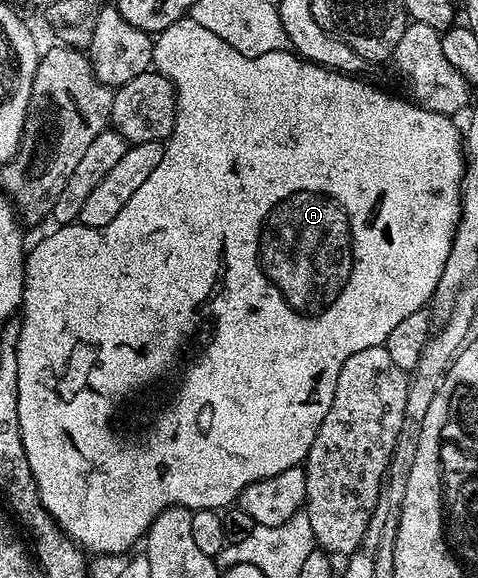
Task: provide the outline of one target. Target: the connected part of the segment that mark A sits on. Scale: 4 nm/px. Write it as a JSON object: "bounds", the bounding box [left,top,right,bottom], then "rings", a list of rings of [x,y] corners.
{"bounds":[16,16,444,555],"rings":[[[187,16],[187,17],[185,17],[185,18],[181,18],[181,19],[180,19],[180,20],[176,20],[176,24],[168,24],[168,28],[164,28],[164,29],[163,29],[163,30],[162,30],[162,31],[160,31],[160,33],[159,33],[159,34],[158,34],[158,35],[157,35],[157,37],[155,37],[155,38],[154,38],[154,61],[153,61],[153,63],[152,63],[152,66],[153,66],[153,69],[155,69],[155,70],[157,70],[157,71],[158,71],[158,73],[160,73],[160,74],[162,74],[162,75],[163,75],[163,76],[164,76],[164,77],[165,77],[165,78],[167,78],[167,80],[168,80],[168,81],[169,81],[169,82],[172,82],[172,83],[173,83],[173,84],[174,84],[174,95],[175,95],[175,96],[176,96],[176,116],[175,116],[175,117],[174,117],[174,131],[172,131],[172,132],[171,132],[171,134],[170,134],[170,136],[169,136],[169,138],[167,138],[167,139],[165,139],[165,142],[164,142],[164,145],[163,145],[163,147],[162,147],[162,159],[161,159],[161,160],[160,160],[160,164],[156,164],[156,169],[155,169],[155,170],[153,170],[153,172],[152,172],[152,176],[148,176],[148,180],[144,180],[144,184],[140,184],[140,188],[136,188],[136,193],[134,193],[134,195],[133,195],[133,196],[132,196],[132,200],[128,200],[128,204],[124,204],[124,208],[120,208],[120,212],[116,212],[116,216],[112,216],[112,220],[108,220],[108,224],[104,224],[104,225],[103,225],[103,226],[101,226],[101,227],[100,227],[100,228],[88,228],[88,227],[87,227],[87,226],[83,226],[83,225],[81,225],[81,224],[71,224],[71,225],[68,225],[68,226],[58,226],[58,227],[57,227],[57,228],[54,228],[54,231],[52,231],[52,232],[51,232],[51,234],[50,234],[50,235],[48,235],[48,236],[47,236],[47,238],[42,238],[42,239],[40,239],[40,240],[39,240],[39,242],[38,242],[38,243],[36,243],[36,244],[35,244],[35,246],[34,246],[34,247],[32,247],[32,248],[31,248],[31,247],[29,247],[29,250],[28,250],[28,253],[27,253],[27,255],[26,255],[26,275],[25,275],[25,276],[24,276],[24,292],[23,292],[23,293],[22,293],[22,305],[21,305],[21,307],[20,307],[20,319],[21,319],[21,318],[22,318],[22,322],[21,322],[21,321],[20,321],[20,325],[19,325],[19,326],[18,326],[18,341],[17,341],[17,343],[16,343],[16,345],[17,345],[17,347],[18,347],[18,351],[17,351],[17,352],[16,352],[16,377],[17,377],[17,380],[18,380],[18,432],[19,432],[19,434],[21,434],[21,436],[22,436],[22,447],[23,447],[23,448],[24,448],[24,452],[25,452],[25,453],[26,453],[26,463],[27,463],[27,464],[28,464],[28,468],[29,468],[29,469],[30,469],[30,475],[32,475],[32,477],[33,477],[33,478],[34,478],[34,489],[35,489],[35,491],[36,491],[36,498],[37,498],[37,501],[38,501],[38,502],[39,502],[39,503],[40,503],[40,505],[41,505],[41,507],[42,507],[42,509],[43,509],[43,510],[45,510],[45,511],[46,511],[46,513],[47,513],[47,514],[49,514],[49,515],[50,515],[50,517],[51,517],[51,519],[53,519],[53,521],[54,521],[54,522],[55,522],[55,523],[56,523],[56,525],[57,525],[57,527],[58,527],[58,529],[59,529],[59,530],[61,530],[61,531],[62,531],[62,533],[63,533],[63,534],[65,534],[65,535],[66,535],[66,537],[67,537],[67,538],[70,538],[70,539],[72,539],[72,540],[73,540],[73,541],[74,541],[74,542],[77,542],[77,543],[78,543],[78,545],[79,545],[79,546],[81,546],[81,547],[82,547],[82,549],[83,549],[83,551],[86,551],[86,552],[89,552],[89,553],[90,553],[90,554],[91,554],[91,555],[93,555],[93,554],[92,554],[92,553],[94,553],[94,554],[118,554],[118,553],[120,553],[120,552],[121,552],[121,550],[126,550],[126,549],[128,549],[128,548],[129,548],[129,546],[130,546],[130,545],[132,545],[132,544],[133,544],[133,542],[134,542],[134,541],[136,541],[136,540],[137,540],[137,538],[138,538],[138,541],[139,541],[139,539],[141,539],[141,538],[142,538],[142,537],[143,537],[143,535],[145,535],[145,533],[146,533],[146,531],[147,531],[147,530],[149,530],[149,528],[150,528],[150,525],[151,525],[151,524],[152,524],[152,520],[153,520],[153,519],[154,519],[154,518],[155,518],[155,517],[156,517],[156,516],[160,516],[160,512],[164,512],[164,511],[165,511],[165,510],[166,510],[166,508],[167,508],[167,506],[184,506],[184,507],[186,507],[186,509],[187,509],[187,510],[189,510],[189,511],[191,511],[191,512],[193,512],[193,511],[195,511],[195,510],[217,510],[217,511],[221,511],[221,510],[222,510],[222,509],[223,509],[223,508],[226,508],[226,507],[229,507],[229,506],[230,506],[230,505],[231,505],[231,504],[234,504],[234,503],[237,503],[237,500],[238,500],[238,498],[239,498],[239,496],[241,496],[241,495],[242,495],[242,489],[244,489],[244,488],[245,488],[245,486],[247,486],[247,485],[248,485],[248,484],[252,484],[252,483],[253,483],[253,482],[255,482],[255,481],[256,481],[256,480],[264,480],[264,479],[265,479],[265,478],[271,478],[271,477],[272,477],[272,476],[276,476],[276,475],[277,475],[277,474],[279,474],[279,473],[280,473],[280,472],[284,472],[284,471],[285,471],[285,470],[287,470],[287,469],[288,469],[288,468],[292,468],[292,467],[293,467],[293,466],[302,466],[302,465],[303,465],[303,463],[305,463],[305,460],[306,460],[306,453],[308,453],[308,452],[309,452],[309,451],[310,451],[310,449],[311,449],[311,448],[312,448],[312,440],[316,440],[316,432],[317,432],[317,431],[318,431],[318,429],[319,429],[319,428],[320,428],[320,424],[321,424],[321,423],[322,423],[322,421],[323,421],[323,420],[324,420],[324,416],[328,416],[328,408],[332,408],[332,396],[333,396],[333,395],[334,395],[334,393],[335,393],[335,392],[336,392],[336,380],[337,380],[337,379],[338,379],[338,377],[339,377],[339,376],[340,376],[340,368],[341,368],[341,367],[342,367],[342,365],[343,365],[343,364],[344,364],[344,360],[348,360],[348,356],[352,356],[352,355],[353,355],[353,354],[355,354],[355,353],[356,353],[356,352],[364,352],[364,348],[372,348],[372,347],[373,347],[373,346],[380,346],[380,345],[383,345],[383,343],[385,343],[385,341],[386,341],[386,337],[387,337],[387,336],[388,336],[388,332],[392,332],[392,328],[396,328],[396,324],[400,324],[400,320],[404,320],[404,316],[412,316],[412,312],[416,312],[416,311],[417,311],[417,310],[420,310],[420,309],[423,309],[423,307],[425,307],[425,306],[426,306],[426,305],[427,305],[427,303],[429,303],[429,302],[430,302],[430,301],[431,301],[431,299],[433,299],[433,297],[434,297],[434,289],[436,289],[436,287],[437,287],[437,286],[438,286],[438,273],[440,273],[440,272],[444,272],[444,259],[442,259],[442,242],[418,242],[418,114],[410,114],[410,108],[417,108],[417,107],[418,107],[418,103],[417,103],[417,102],[415,102],[415,101],[413,101],[413,100],[402,100],[402,101],[401,101],[401,102],[397,102],[397,100],[396,100],[396,99],[394,99],[394,98],[393,98],[393,96],[392,96],[392,95],[390,95],[390,94],[385,94],[385,92],[384,92],[384,91],[382,91],[382,90],[377,90],[377,88],[376,88],[376,87],[374,87],[374,86],[373,86],[373,84],[372,84],[372,83],[370,83],[370,82],[361,82],[361,80],[360,80],[360,79],[362,79],[362,78],[361,78],[361,77],[358,77],[358,76],[355,76],[355,75],[353,75],[353,74],[343,74],[343,73],[342,73],[342,72],[340,72],[340,71],[336,71],[336,70],[330,70],[330,69],[329,69],[329,68],[328,68],[328,67],[324,67],[324,66],[318,66],[318,65],[317,65],[317,64],[316,64],[316,63],[312,63],[312,62],[308,62],[308,61],[303,61],[303,60],[302,60],[302,58],[300,58],[300,57],[299,57],[299,56],[298,56],[298,54],[296,54],[296,53],[294,53],[294,52],[291,52],[291,51],[290,51],[290,50],[289,50],[289,49],[285,49],[285,50],[276,50],[276,51],[270,51],[270,52],[265,52],[265,54],[264,54],[264,55],[258,55],[258,56],[256,56],[256,57],[255,57],[255,58],[253,58],[253,57],[252,57],[252,56],[248,56],[248,55],[242,55],[242,54],[241,54],[241,53],[240,53],[240,52],[238,52],[238,51],[237,51],[237,50],[236,50],[236,48],[232,48],[232,47],[230,47],[230,46],[229,46],[229,44],[228,44],[228,43],[226,43],[226,42],[225,42],[225,41],[224,41],[224,40],[222,40],[222,39],[221,39],[221,38],[220,38],[220,36],[216,36],[216,34],[215,34],[215,32],[210,32],[210,31],[209,31],[209,30],[208,30],[208,29],[206,29],[206,28],[204,28],[204,26],[203,26],[203,25],[201,25],[201,24],[198,24],[198,23],[197,23],[197,22],[196,22],[196,20],[194,20],[194,19],[192,19],[192,18],[190,18],[190,17],[189,17],[189,16]]]}

